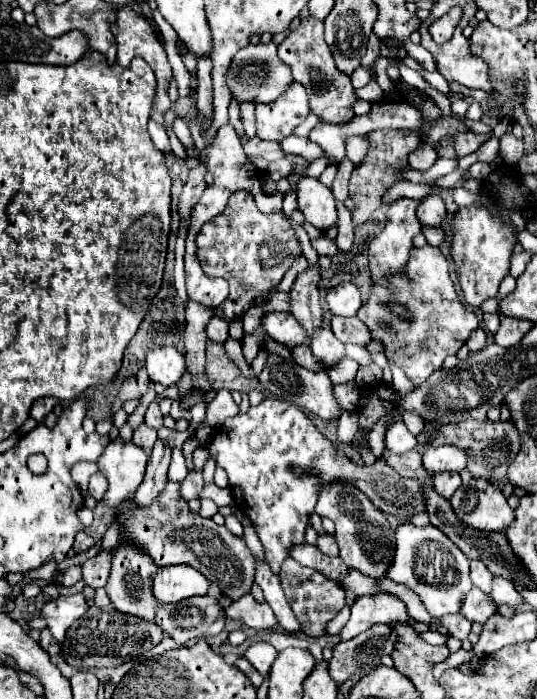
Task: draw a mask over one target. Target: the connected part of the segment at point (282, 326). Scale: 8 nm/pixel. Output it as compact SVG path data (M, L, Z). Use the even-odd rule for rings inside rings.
M268 313L262 319L262 325L266 327L268 335L274 341L278 341L278 343L282 343L282 345L286 345L290 349L310 347L308 333L304 331L304 327L290 313Z

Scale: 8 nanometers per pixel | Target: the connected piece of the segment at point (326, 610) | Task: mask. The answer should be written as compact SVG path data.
M286 559L282 563L280 581L282 581L282 589L286 593L286 599L288 599L294 615L298 617L298 621L302 625L302 633L306 633L310 637L322 637L324 625L330 619L334 619L336 613L346 605L344 603L344 589L336 581L328 579L322 573L310 575L310 567L304 567L294 559Z

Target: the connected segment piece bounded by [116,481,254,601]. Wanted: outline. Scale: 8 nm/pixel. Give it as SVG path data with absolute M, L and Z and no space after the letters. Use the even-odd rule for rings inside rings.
M168 481L166 489L150 505L140 507L134 499L126 499L116 511L116 523L120 541L144 551L158 567L190 565L234 601L246 595L254 583L254 557L246 543L240 537L230 535L224 525L216 525L212 519L192 513L186 499L180 495L180 483L176 481Z

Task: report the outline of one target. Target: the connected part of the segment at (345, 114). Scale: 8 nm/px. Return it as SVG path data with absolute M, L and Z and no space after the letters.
M304 17L296 29L288 33L288 37L278 45L278 57L290 65L294 81L302 83L308 93L310 111L326 123L348 123L354 117L352 103L356 101L356 91L350 83L350 77L342 73L334 57L330 53L330 47L324 41L324 23L314 17Z

